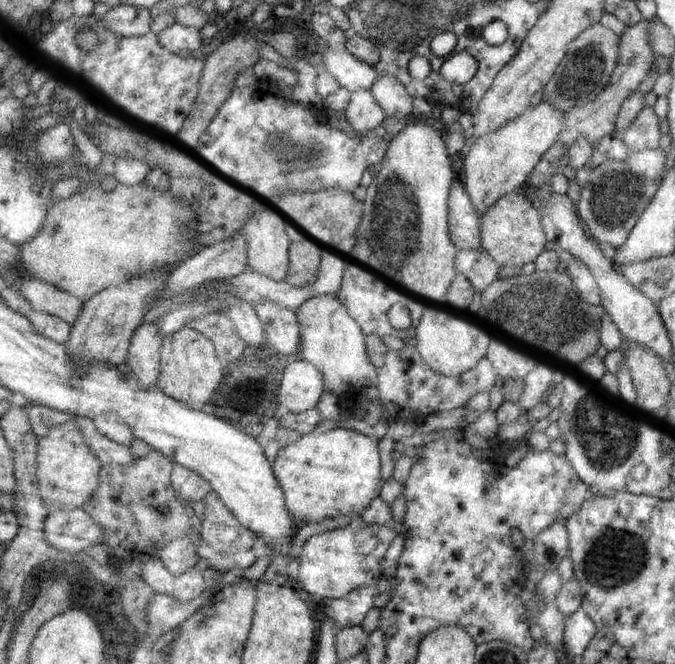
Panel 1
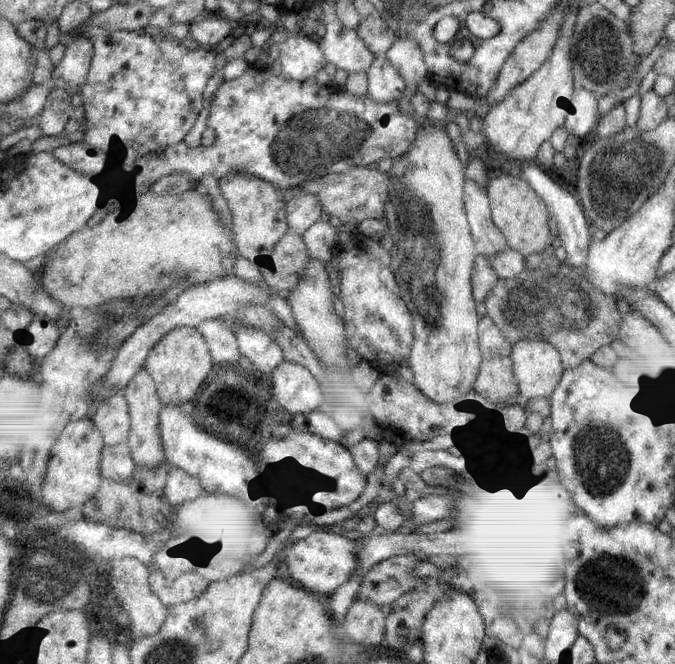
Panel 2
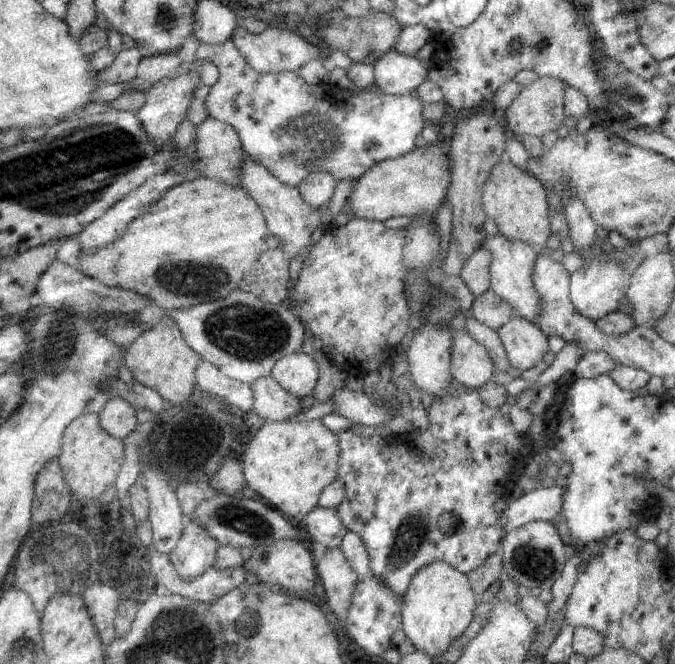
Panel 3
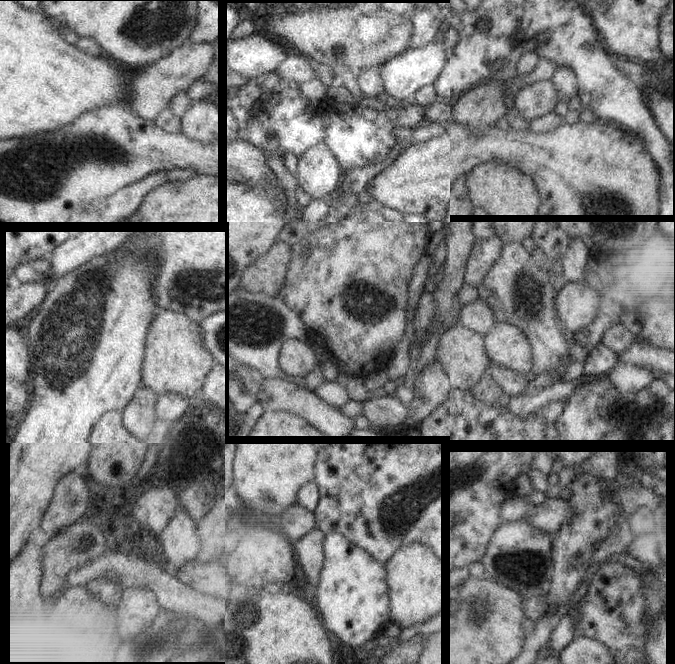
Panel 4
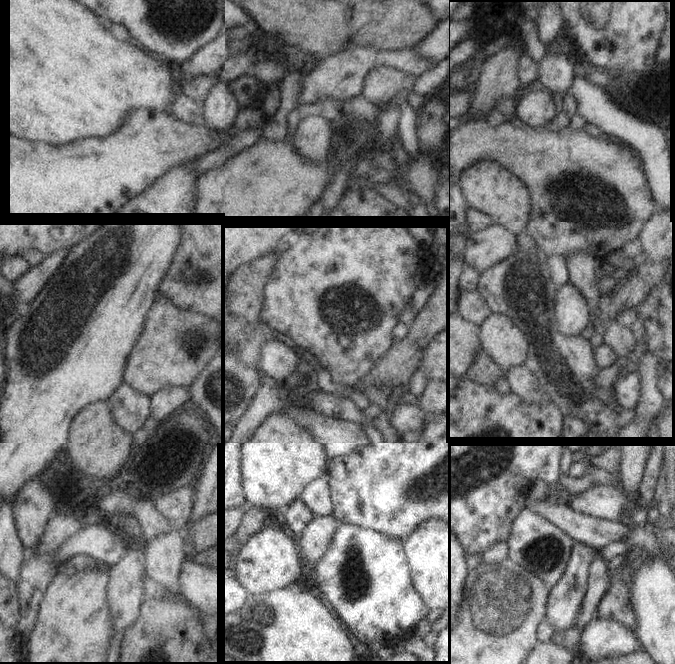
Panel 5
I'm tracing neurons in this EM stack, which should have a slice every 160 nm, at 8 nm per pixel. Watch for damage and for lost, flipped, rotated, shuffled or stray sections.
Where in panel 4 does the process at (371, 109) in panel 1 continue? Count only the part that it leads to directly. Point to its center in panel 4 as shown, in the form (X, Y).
(401, 77)

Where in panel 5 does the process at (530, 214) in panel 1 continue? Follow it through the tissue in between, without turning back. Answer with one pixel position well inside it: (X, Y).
(487, 186)

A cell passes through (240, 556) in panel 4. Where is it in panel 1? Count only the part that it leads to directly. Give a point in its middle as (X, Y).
(330, 565)

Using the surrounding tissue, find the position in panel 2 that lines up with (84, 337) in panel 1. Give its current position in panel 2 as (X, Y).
(83, 345)

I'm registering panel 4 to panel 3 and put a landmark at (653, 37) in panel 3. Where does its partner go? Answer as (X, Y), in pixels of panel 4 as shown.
(658, 25)

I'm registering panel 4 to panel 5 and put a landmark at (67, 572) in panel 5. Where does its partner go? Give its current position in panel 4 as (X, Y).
(84, 580)

